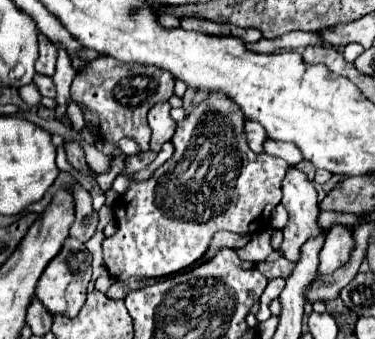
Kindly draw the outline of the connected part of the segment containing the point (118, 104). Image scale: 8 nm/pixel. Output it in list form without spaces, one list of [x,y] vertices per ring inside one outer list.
[[[99,56],[89,62],[85,72],[75,76],[71,96],[75,102],[83,102],[89,110],[99,116],[99,136],[103,140],[119,142],[121,138],[131,136],[139,145],[140,152],[147,152],[151,136],[147,112],[153,104],[167,102],[173,96],[173,76],[157,66],[141,66],[131,62],[125,64],[109,56]]]

